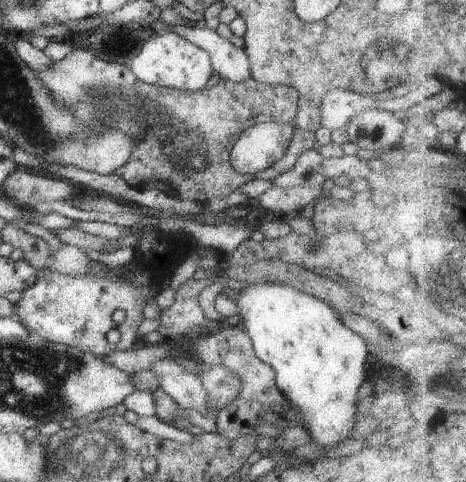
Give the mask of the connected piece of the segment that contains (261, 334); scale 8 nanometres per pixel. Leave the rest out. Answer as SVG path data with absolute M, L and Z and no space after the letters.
M255 282L238 291L233 302L237 306L237 316L241 318L239 326L251 339L255 356L273 368L277 388L288 400L291 410L301 418L300 430L307 430L310 442L323 448L334 447L348 437L355 438L352 430L358 420L355 417L356 397L359 386L366 379L363 368L367 356L366 341L351 332L326 302L290 286Z

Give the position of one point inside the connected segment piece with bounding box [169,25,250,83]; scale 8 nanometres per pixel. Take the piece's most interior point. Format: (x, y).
(230, 62)

